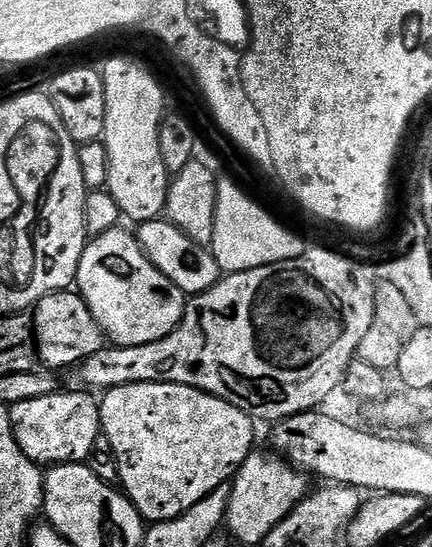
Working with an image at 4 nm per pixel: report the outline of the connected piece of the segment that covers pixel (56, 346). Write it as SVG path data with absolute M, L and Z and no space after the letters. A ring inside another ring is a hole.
M76 290L51 292L46 298L39 300L34 305L30 323L34 329L34 351L39 363L52 370L68 368L71 364L72 367L78 366L106 344L106 337L94 314Z

